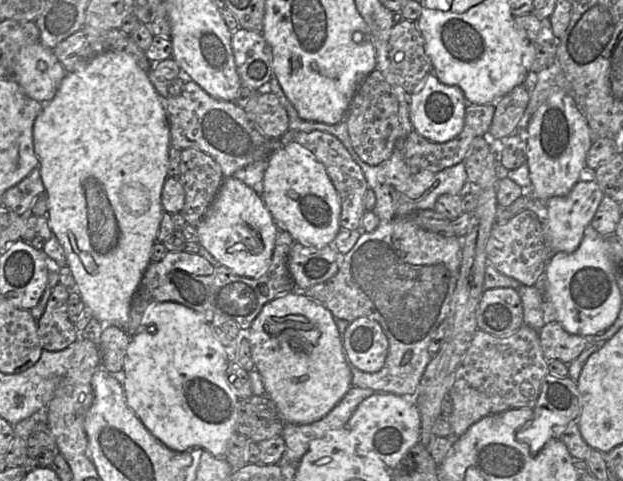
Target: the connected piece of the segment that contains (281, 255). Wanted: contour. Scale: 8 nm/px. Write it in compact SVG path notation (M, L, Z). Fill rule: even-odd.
M275 222L276 239L268 270L258 278L247 278L233 274L227 267L213 267L211 301L216 320L233 320L239 329L249 330L263 306L278 296L292 292L296 287L288 269L289 251L294 243L291 234L282 223Z

